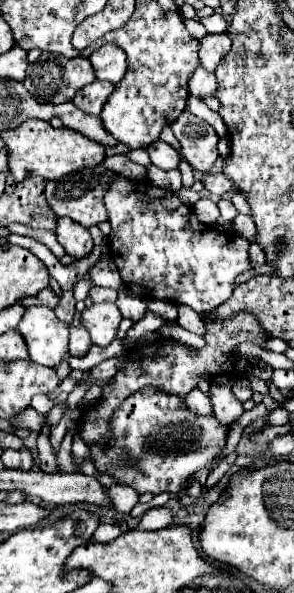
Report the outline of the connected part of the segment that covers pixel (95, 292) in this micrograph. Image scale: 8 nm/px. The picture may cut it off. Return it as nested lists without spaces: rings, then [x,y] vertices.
[[[93,285],[93,287],[89,289],[89,297],[91,297],[93,303],[105,303],[105,301],[115,303],[115,301],[117,301],[117,291],[115,291],[115,289],[105,289],[105,287]]]

